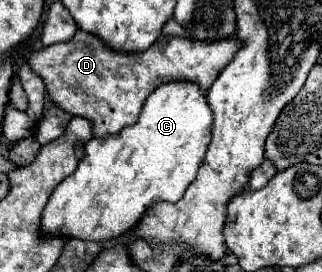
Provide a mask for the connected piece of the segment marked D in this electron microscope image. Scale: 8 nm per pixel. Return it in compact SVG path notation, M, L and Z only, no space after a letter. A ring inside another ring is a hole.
M78 30L70 42L52 44L44 50L32 52L28 64L44 80L54 104L72 116L88 118L94 136L106 136L118 134L122 128L136 124L144 100L164 82L194 82L206 94L216 76L234 58L238 46L240 40L236 36L214 42L162 36L144 52L116 52L98 36ZM130 60L136 66L134 74L126 68Z

